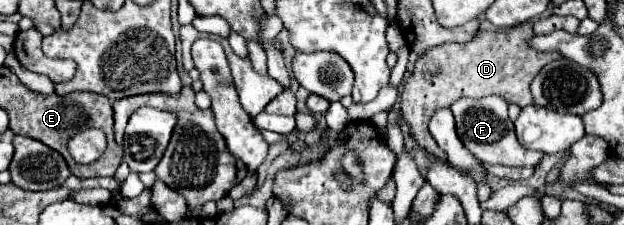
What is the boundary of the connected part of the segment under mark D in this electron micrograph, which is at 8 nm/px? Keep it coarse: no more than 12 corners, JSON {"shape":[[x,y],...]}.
{"shape":[[532,22],[440,44],[404,82],[416,144],[434,110],[498,94],[530,106],[530,82],[560,52],[534,50]]}

